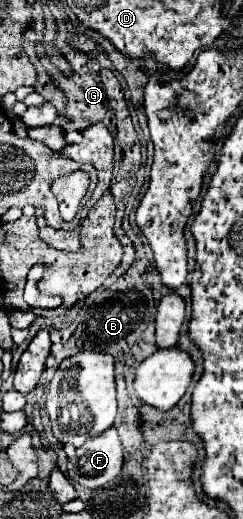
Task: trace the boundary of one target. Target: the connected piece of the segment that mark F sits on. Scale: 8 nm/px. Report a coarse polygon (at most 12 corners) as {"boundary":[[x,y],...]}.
{"boundary":[[114,427],[86,439],[68,461],[68,477],[98,489],[122,469]]}

